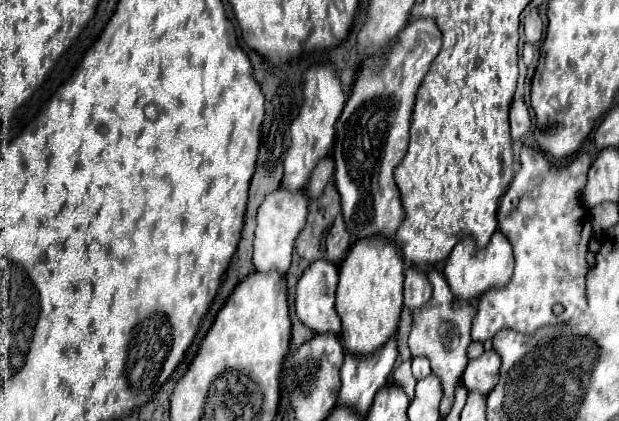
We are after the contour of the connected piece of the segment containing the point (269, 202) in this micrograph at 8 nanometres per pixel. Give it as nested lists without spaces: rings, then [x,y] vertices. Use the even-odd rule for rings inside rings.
[[[278,187],[276,193],[266,195],[258,209],[258,227],[256,227],[256,239],[254,239],[254,267],[256,271],[278,271],[280,275],[286,275],[292,265],[292,251],[298,233],[302,231],[306,223],[308,213],[308,197],[304,193],[290,193],[284,187]]]

